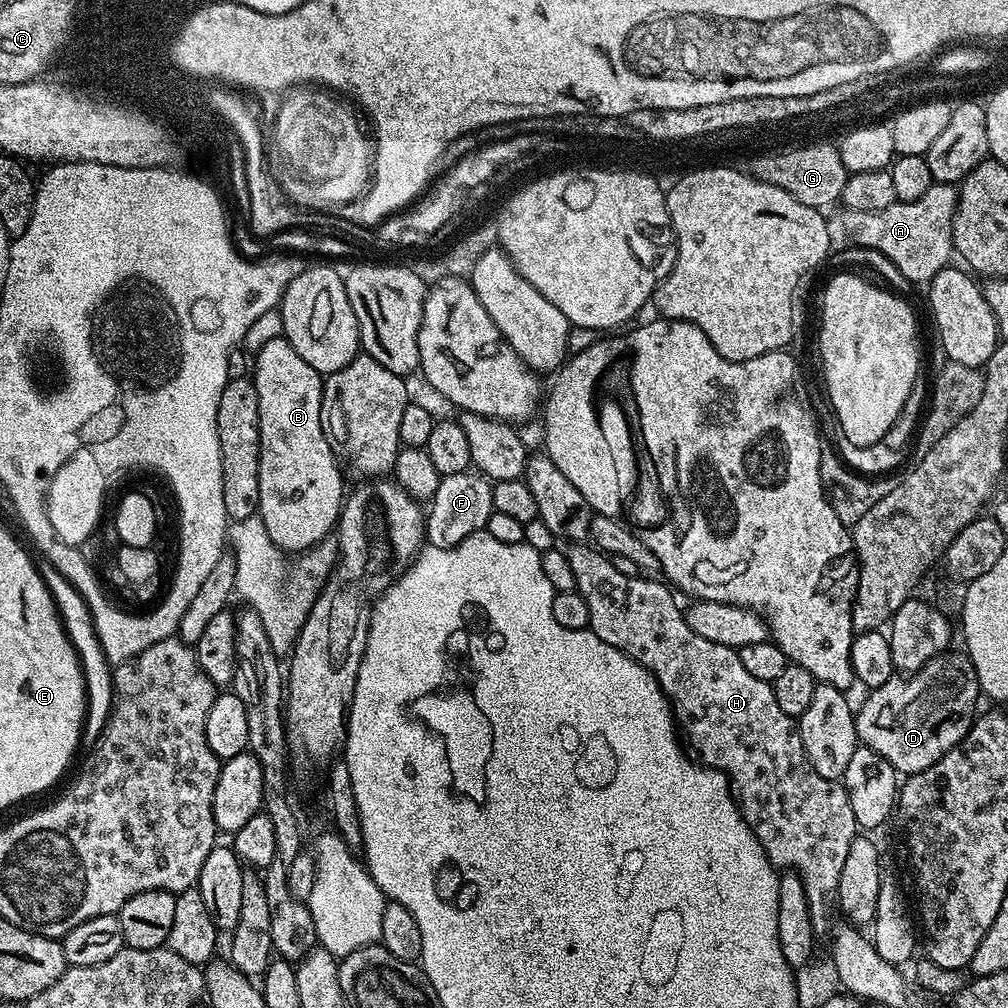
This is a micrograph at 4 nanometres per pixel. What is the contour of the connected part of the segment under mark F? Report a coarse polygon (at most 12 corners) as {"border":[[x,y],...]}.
{"border":[[467,471],[443,476],[425,539],[452,549],[483,531],[493,483]]}

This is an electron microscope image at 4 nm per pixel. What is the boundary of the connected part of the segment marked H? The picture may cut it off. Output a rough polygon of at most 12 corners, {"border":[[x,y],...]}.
{"border":[[567,549],[588,628],[660,683],[817,937],[850,842],[843,783],[673,589]]}

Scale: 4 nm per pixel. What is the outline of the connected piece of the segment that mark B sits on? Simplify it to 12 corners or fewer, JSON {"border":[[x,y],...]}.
{"border":[[283,338],[254,356],[259,515],[285,554],[346,499],[321,373]]}

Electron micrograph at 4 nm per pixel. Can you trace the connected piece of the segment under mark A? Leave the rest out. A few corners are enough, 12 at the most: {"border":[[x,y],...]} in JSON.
{"border":[[957,189],[918,202],[845,211],[857,248],[878,250],[909,285],[953,259]]}

